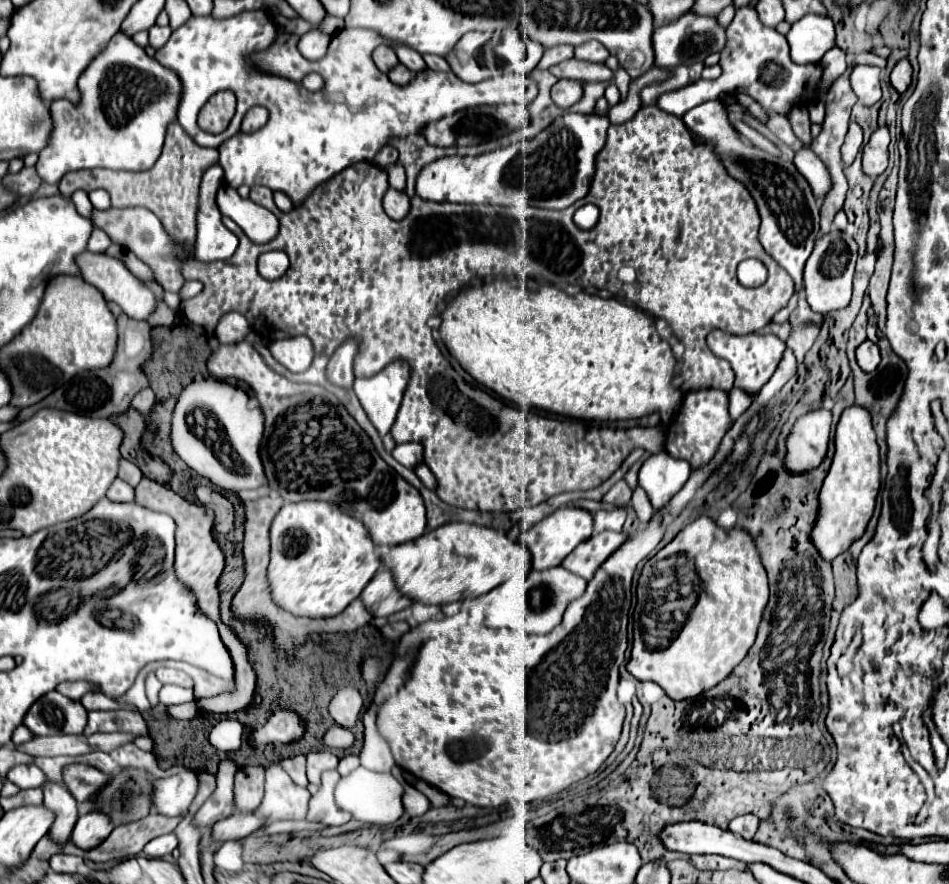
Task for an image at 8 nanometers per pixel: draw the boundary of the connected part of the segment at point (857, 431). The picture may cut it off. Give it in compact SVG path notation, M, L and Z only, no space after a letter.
M852 405L844 409L838 421L838 427L836 427L836 453L834 453L832 467L820 491L820 513L818 513L814 531L812 531L812 541L826 561L832 561L840 553L844 553L852 545L852 541L864 535L866 525L874 513L878 491L880 491L880 447L876 443L876 431L872 427L872 417L868 415L868 411L864 411L864 407Z

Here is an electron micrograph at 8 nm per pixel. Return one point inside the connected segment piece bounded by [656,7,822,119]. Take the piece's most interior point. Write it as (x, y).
(756, 61)

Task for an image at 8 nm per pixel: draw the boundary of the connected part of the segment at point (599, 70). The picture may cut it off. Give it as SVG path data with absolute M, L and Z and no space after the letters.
M576 57L566 59L550 69L558 79L576 79L576 81L608 81L612 79L612 71L604 63L588 63Z

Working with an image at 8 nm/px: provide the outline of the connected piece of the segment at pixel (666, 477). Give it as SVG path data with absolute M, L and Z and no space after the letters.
M666 451L650 455L638 477L638 485L648 493L648 499L654 509L664 507L688 481L690 465L682 459L670 457Z

